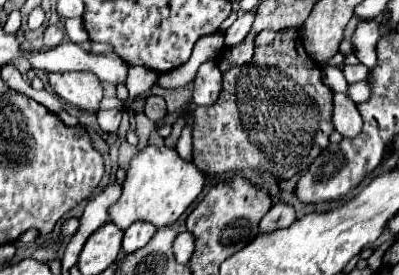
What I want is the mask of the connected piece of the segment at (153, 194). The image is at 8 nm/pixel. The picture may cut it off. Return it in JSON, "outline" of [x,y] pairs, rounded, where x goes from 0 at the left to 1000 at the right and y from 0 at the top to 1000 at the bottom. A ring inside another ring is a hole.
{"outline":[[[373,527],[328,578],[318,644],[308,665],[308,702],[288,745],[273,753],[273,804],[298,833],[318,833],[338,804],[368,804],[388,825],[434,818],[499,716],[514,673],[514,636],[484,593],[449,571],[439,542]]]}

